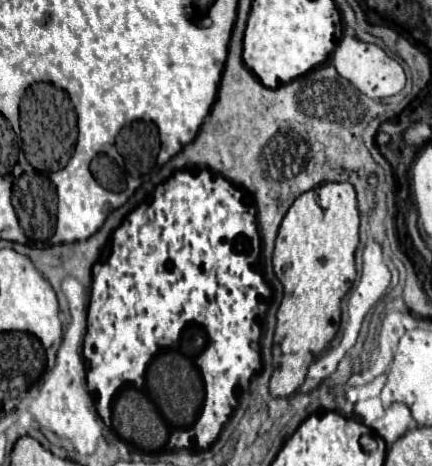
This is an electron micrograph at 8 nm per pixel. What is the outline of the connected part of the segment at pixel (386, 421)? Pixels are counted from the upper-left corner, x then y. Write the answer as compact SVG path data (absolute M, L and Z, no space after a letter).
M393 403L387 407L385 415L373 423L373 431L385 439L387 445L393 445L409 427L413 425L413 417L409 409L401 403Z

